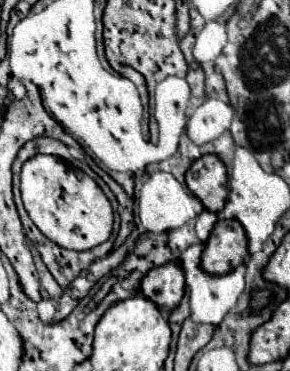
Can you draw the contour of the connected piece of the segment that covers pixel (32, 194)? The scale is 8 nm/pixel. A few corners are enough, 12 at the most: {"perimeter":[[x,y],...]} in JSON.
{"perimeter":[[53,155],[21,169],[23,205],[59,247],[107,241],[101,187]]}

